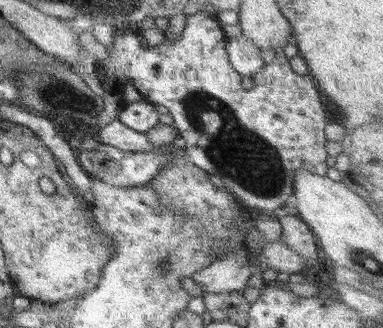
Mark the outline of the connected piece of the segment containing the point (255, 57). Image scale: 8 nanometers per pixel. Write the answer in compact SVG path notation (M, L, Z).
M244 34L227 38L226 51L231 66L242 77L251 77L252 74L263 70L265 66L261 58L262 51Z

